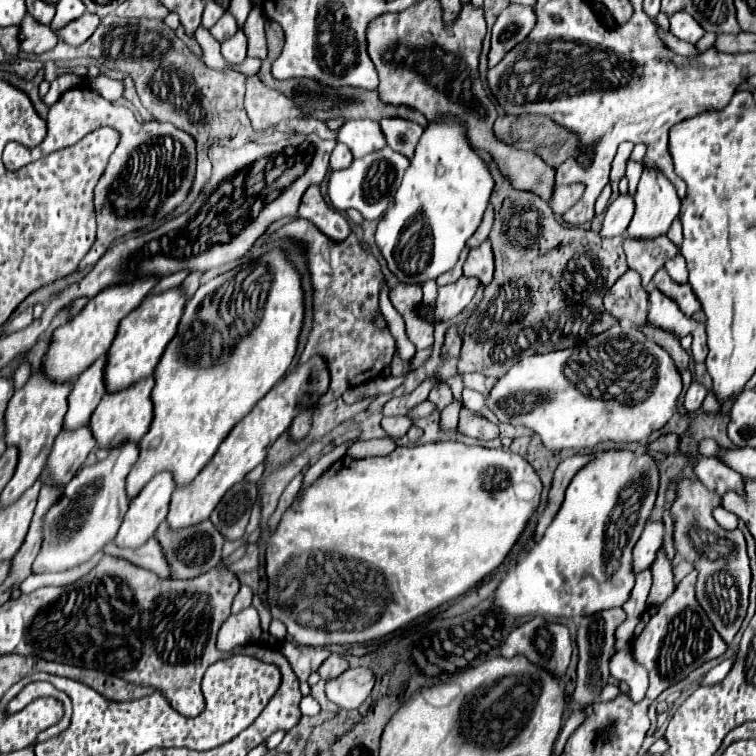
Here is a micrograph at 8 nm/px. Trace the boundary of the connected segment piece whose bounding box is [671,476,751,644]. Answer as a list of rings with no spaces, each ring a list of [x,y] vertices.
[[[679,476],[677,480],[677,500],[671,508],[675,518],[675,544],[677,556],[675,562],[687,560],[693,562],[699,572],[697,578],[697,602],[707,612],[709,620],[715,624],[715,630],[729,644],[739,632],[741,622],[749,606],[749,586],[751,586],[751,568],[745,548],[743,532],[737,528],[733,532],[719,530],[713,510],[721,504],[719,494],[707,490],[699,480],[689,480]]]

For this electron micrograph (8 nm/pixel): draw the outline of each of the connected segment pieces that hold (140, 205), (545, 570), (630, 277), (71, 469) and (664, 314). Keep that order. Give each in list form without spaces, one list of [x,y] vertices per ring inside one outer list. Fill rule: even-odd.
[[[87,88],[67,90],[49,112],[45,140],[33,150],[17,142],[9,142],[3,151],[3,163],[9,170],[19,170],[29,162],[79,142],[83,134],[89,134],[99,126],[115,128],[121,134],[121,142],[95,186],[97,238],[75,272],[85,270],[85,266],[93,266],[123,234],[139,230],[155,218],[163,218],[175,210],[187,198],[191,180],[195,176],[197,154],[195,140],[189,134],[183,134],[183,130],[177,130],[165,122],[151,120],[139,124],[127,106],[115,106]]]
[[[609,450],[597,454],[589,466],[581,468],[567,488],[565,500],[543,538],[525,554],[515,568],[507,572],[501,586],[495,590],[495,604],[511,616],[557,616],[579,618],[593,616],[609,608],[621,608],[635,586],[633,556],[631,550],[645,528],[645,522],[653,510],[659,488],[657,464],[649,456],[635,454],[631,450]]]
[[[629,270],[617,280],[617,284],[611,286],[603,298],[603,304],[613,318],[627,320],[639,330],[647,324],[647,292],[633,270]]]
[[[81,426],[75,430],[63,428],[53,444],[53,452],[41,474],[41,482],[53,482],[59,486],[67,484],[95,446],[97,442],[89,426]]]
[[[653,290],[649,294],[649,324],[671,332],[677,338],[695,334],[697,328],[705,328],[705,324],[693,320],[691,316],[685,316],[679,306],[659,290]]]

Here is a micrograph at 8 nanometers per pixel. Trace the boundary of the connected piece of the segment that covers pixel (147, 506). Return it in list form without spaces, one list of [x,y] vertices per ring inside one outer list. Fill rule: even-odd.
[[[161,472],[151,478],[141,494],[129,502],[129,510],[123,524],[115,536],[115,544],[121,548],[137,548],[147,542],[157,530],[157,526],[167,518],[169,500],[175,490],[175,480],[171,472]]]

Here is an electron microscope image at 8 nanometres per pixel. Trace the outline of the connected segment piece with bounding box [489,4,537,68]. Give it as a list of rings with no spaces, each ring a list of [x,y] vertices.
[[[509,4],[507,8],[503,8],[493,24],[489,68],[497,66],[497,62],[501,62],[509,50],[523,42],[535,24],[537,16],[533,8],[521,4]]]

